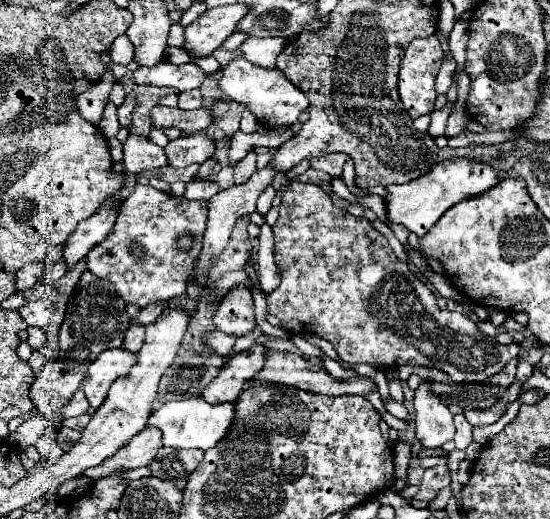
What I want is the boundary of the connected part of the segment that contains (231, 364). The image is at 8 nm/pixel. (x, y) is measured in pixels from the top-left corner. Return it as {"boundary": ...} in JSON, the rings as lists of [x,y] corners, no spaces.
{"boundary":[[[252,345],[242,353],[236,353],[228,359],[228,363],[220,369],[218,377],[214,377],[208,387],[202,391],[202,399],[206,403],[234,403],[238,393],[246,387],[250,379],[262,369],[264,365],[264,345]]]}

